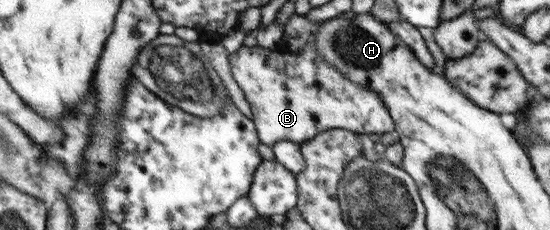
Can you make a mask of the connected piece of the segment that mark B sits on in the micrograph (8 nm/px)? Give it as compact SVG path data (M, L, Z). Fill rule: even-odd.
M314 34L308 39L304 51L298 56L279 49L272 50L260 46L248 48L243 45L237 52L228 56L228 62L232 68L232 78L242 89L244 98L250 104L252 120L262 144L272 147L280 140L288 140L300 145L328 129L378 135L395 130L394 121L380 95L352 83L340 71L324 61L322 56L317 54Z

